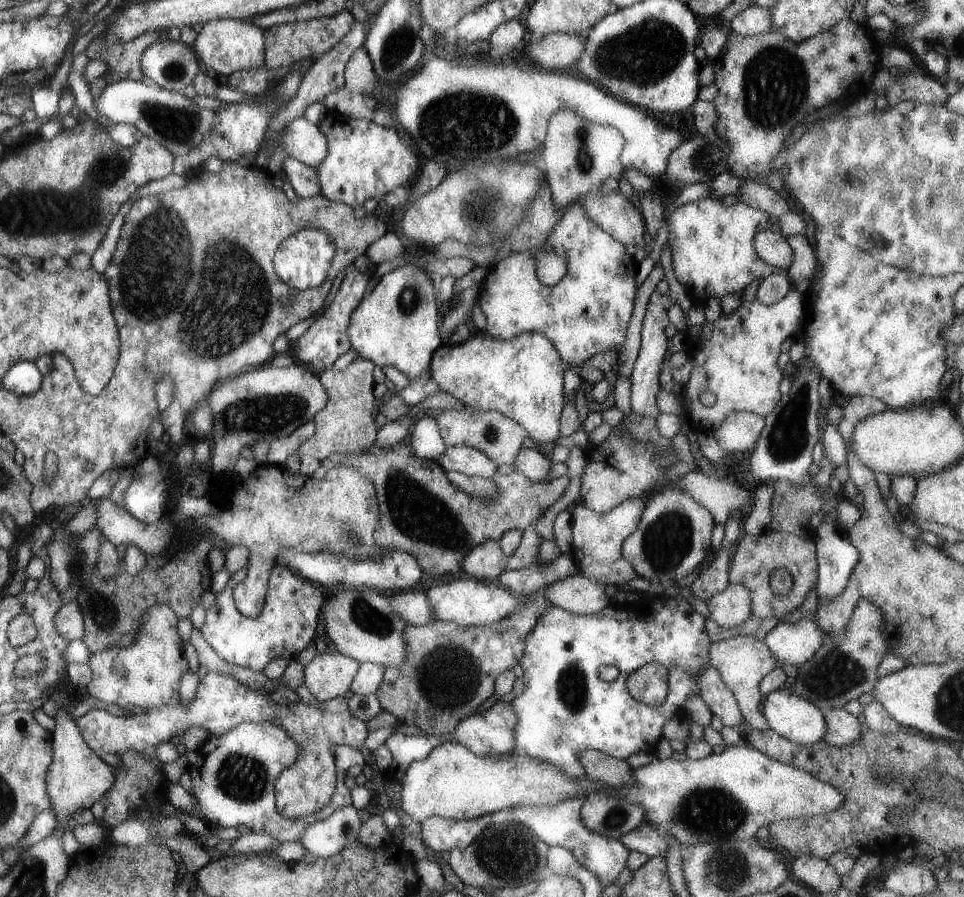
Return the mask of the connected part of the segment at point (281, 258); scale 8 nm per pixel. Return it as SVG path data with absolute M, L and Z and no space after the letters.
M308 228L298 231L277 248L273 258L273 267L280 280L289 287L304 290L318 286L326 277L331 260L336 254L332 238L324 229Z

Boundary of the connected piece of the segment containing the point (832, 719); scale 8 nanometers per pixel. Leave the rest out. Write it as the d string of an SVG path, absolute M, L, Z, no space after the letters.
M843 708L830 709L825 714L826 734L824 740L832 746L843 747L852 744L861 735L861 724L856 716Z

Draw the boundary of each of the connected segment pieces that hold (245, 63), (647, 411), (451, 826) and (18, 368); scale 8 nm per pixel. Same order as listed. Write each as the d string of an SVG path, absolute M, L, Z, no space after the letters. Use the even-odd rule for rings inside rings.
M214 19L197 33L193 51L203 68L212 68L218 76L228 77L236 70L256 70L263 66L265 57L265 30L245 19Z
M654 291L649 298L647 309L641 326L641 347L639 355L635 360L633 371L631 372L631 410L640 416L657 418L661 410L657 405L657 396L660 388L659 374L661 373L661 364L665 359L668 346L668 337L665 330L670 322L668 321L668 308L674 301L667 294L661 294Z
M438 815L425 818L420 823L424 844L431 850L447 854L454 849L464 850L490 827L491 815L475 819L449 819Z
M19 361L1 378L3 387L18 396L34 394L42 384L43 374L30 361Z

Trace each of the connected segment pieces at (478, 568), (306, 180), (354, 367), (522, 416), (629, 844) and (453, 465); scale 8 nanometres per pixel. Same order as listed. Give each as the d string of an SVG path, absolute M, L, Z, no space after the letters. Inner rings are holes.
M497 540L479 544L462 561L462 568L470 576L480 580L494 580L506 570L507 562Z
M288 157L282 161L281 168L282 175L290 181L294 192L302 199L322 195L316 168Z
M356 357L344 370L328 367L320 372L321 383L329 399L325 407L314 415L315 433L295 452L299 459L308 454L321 461L334 453L364 453L364 450L375 449L375 438L379 431L375 423L379 402L372 394L376 384L373 379L375 366L371 360Z
M522 333L513 339L472 336L460 344L442 344L429 364L442 391L453 394L473 411L498 411L518 421L552 462L565 405L563 374L566 366L554 345L542 333Z
M647 821L633 831L622 835L618 841L631 851L644 852L649 858L664 857L670 848L667 840L662 838L662 835L659 835L654 826Z
M466 445L447 447L445 452L436 458L436 462L446 472L456 471L485 479L492 479L499 467L492 459L488 459L483 452Z

